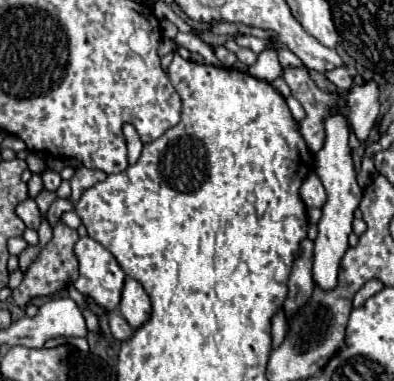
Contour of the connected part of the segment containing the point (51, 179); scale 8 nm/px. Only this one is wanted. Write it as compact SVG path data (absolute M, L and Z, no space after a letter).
M45 170L41 178L43 178L43 184L45 184L47 190L57 190L59 184L61 184L61 176L57 172L53 172L53 170Z

